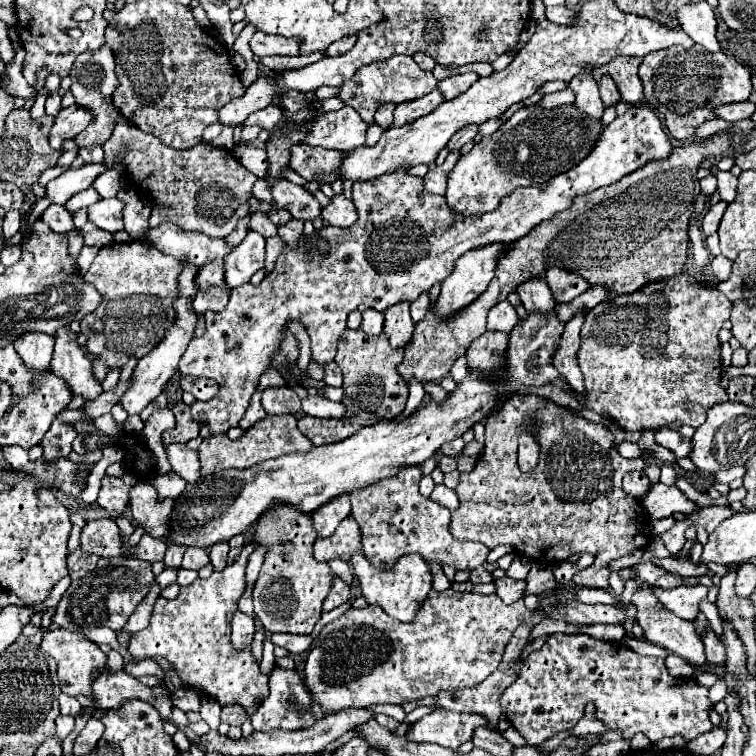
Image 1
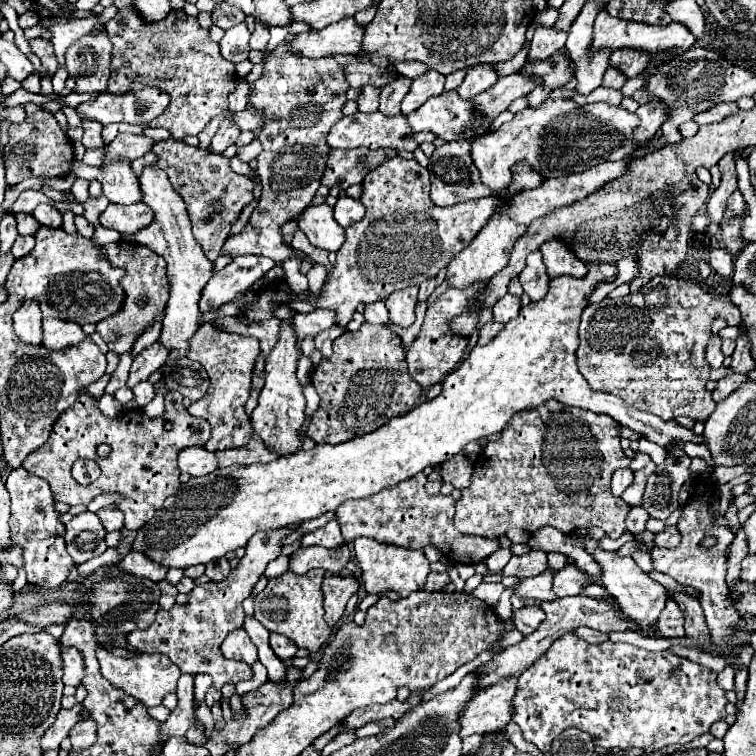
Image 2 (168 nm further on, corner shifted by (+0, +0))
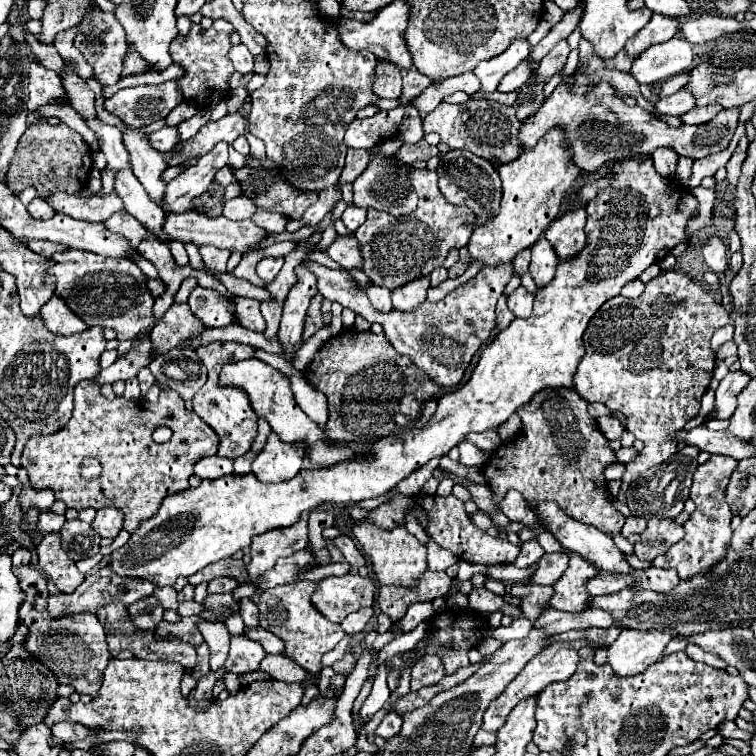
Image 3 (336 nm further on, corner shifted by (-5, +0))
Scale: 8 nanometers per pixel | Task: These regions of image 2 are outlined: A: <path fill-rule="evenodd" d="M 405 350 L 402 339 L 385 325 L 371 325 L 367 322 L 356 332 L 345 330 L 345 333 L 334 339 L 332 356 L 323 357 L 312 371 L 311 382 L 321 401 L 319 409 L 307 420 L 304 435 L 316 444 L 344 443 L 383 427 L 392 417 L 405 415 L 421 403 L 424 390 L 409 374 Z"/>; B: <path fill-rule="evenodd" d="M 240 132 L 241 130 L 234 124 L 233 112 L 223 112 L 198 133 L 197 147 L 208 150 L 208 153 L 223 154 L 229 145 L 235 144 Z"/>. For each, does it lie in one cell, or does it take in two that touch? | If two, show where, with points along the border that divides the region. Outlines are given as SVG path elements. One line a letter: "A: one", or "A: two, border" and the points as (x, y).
A: one
B: two, border (229, 112), (210, 139), (206, 147), (207, 149)

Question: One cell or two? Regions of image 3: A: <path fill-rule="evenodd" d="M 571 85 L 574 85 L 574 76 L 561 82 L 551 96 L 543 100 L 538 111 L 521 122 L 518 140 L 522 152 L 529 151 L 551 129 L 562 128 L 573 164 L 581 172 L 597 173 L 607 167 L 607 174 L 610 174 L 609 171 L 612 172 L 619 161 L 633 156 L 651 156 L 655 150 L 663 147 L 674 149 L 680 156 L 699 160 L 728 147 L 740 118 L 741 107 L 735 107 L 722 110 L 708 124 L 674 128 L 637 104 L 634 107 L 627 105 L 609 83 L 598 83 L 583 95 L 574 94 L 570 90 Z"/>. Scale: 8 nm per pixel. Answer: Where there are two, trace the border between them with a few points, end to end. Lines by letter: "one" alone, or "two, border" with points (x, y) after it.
A: one

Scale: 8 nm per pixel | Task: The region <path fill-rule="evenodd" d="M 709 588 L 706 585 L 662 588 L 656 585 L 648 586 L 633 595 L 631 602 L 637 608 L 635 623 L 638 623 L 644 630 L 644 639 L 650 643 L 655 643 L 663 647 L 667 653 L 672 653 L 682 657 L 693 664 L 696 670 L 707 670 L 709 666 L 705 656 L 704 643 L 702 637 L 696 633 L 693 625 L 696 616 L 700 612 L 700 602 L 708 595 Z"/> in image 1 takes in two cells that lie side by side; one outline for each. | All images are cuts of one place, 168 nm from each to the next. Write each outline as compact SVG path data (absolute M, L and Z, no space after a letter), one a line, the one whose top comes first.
M656 585L648 586L647 589L655 595L668 610L676 614L677 617L686 621L694 622L700 612L700 602L708 595L709 588L706 585L662 588Z
M643 588L638 594L633 595L631 602L637 608L635 623L638 623L644 630L644 639L650 643L659 645L659 647L663 647L668 651L667 653L682 657L688 663L693 664L696 670L707 670L709 664L705 656L704 643L702 637L696 633L693 622L677 617L647 588Z

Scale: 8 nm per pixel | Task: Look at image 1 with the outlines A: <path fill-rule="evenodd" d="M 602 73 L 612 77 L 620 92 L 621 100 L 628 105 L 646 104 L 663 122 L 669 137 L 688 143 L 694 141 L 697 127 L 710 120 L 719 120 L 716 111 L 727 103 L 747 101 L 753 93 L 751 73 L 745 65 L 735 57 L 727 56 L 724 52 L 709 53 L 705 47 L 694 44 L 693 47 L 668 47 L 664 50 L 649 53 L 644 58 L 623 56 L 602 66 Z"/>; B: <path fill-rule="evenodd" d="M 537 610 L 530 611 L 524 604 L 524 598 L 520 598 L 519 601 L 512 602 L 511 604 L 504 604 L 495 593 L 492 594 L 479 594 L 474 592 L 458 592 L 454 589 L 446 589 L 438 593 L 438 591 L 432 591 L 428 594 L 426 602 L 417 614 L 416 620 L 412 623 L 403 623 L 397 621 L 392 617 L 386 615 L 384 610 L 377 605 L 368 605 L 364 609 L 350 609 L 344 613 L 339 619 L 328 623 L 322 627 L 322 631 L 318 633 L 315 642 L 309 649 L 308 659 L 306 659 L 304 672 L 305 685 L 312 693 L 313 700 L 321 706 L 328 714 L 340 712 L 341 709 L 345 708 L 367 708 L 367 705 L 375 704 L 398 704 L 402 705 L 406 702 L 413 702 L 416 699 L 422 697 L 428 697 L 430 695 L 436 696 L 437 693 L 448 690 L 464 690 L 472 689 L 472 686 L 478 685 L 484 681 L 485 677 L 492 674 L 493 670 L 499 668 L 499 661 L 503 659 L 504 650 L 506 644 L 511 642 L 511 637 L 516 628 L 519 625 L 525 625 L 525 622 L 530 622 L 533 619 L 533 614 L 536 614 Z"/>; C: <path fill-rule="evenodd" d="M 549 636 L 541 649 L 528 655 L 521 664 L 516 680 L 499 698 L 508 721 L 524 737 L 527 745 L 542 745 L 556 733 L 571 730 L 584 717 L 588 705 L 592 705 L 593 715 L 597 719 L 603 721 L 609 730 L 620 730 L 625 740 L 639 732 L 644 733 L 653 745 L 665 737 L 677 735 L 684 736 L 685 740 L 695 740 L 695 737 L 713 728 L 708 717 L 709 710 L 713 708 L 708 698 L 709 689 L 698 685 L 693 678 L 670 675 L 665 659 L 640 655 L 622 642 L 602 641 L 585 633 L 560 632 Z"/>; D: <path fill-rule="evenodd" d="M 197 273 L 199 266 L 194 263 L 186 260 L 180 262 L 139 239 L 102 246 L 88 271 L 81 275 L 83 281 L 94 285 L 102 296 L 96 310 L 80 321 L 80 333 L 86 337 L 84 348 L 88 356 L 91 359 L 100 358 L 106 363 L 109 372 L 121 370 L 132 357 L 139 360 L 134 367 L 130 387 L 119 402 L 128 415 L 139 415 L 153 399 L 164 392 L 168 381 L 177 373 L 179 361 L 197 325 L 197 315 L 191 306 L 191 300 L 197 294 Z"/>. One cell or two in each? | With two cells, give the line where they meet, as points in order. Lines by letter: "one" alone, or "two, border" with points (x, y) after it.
A: two, border (641, 58), (637, 74), (641, 81), (642, 100), (644, 102)
B: one
C: one
D: two, border (181, 262), (177, 282), (179, 295), (172, 303), (176, 319), (161, 340), (138, 359)

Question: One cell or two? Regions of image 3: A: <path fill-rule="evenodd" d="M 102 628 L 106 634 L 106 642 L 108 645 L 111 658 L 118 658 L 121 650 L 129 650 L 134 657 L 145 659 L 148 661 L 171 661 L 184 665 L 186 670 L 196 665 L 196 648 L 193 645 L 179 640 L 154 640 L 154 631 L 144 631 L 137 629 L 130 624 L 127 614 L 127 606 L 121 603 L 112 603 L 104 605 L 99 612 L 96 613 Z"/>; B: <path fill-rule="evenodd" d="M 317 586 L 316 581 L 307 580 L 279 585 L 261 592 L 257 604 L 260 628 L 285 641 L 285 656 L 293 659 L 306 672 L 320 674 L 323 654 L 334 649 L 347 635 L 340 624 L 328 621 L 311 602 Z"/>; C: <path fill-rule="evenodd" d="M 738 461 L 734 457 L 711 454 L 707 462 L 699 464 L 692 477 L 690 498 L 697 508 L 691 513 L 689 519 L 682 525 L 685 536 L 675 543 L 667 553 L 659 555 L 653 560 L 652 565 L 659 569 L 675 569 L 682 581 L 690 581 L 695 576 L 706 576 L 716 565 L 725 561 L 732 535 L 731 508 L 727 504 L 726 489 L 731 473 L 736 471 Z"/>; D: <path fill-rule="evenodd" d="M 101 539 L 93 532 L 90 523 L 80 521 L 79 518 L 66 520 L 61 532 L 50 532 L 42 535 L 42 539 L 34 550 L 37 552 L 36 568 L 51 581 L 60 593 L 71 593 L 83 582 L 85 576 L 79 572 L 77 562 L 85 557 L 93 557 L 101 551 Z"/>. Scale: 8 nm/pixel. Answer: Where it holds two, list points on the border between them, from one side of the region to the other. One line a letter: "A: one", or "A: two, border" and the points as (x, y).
A: one
B: one
C: one
D: two, border (60, 532), (62, 549), (76, 562)

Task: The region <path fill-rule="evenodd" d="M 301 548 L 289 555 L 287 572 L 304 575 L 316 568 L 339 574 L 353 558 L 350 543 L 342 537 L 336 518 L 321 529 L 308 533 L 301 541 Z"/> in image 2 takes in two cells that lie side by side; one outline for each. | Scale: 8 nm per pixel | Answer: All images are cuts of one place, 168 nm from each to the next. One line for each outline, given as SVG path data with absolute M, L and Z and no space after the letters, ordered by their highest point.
M332 518L321 529L306 534L303 541L301 541L301 548L319 546L326 549L339 549L339 547L347 545L347 543L344 537L342 537L341 529L336 522L336 518Z
M350 543L339 549L326 549L319 546L299 548L289 555L287 572L295 575L304 575L316 568L324 568L331 574L339 574L346 564L352 559Z

